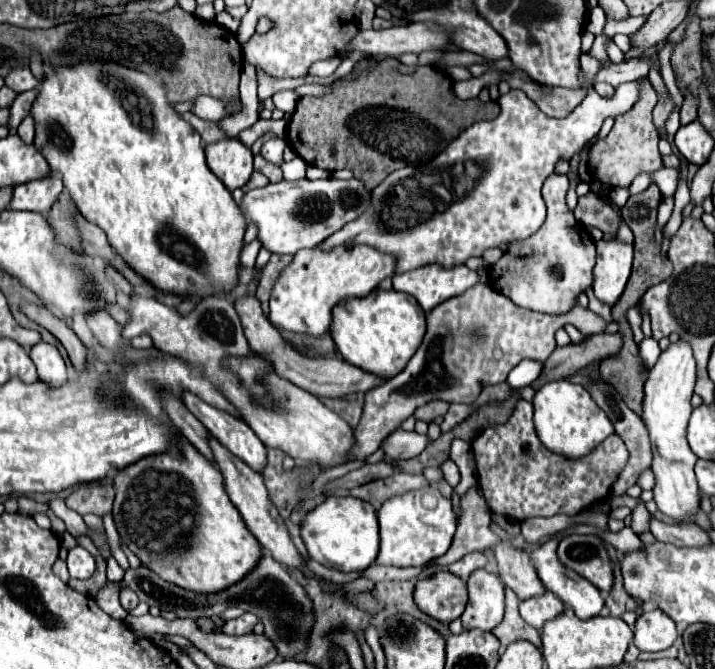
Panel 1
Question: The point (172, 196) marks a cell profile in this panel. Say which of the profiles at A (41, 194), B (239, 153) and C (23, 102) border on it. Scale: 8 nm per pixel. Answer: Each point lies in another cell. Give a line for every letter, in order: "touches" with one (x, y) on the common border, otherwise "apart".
A: touches (60, 179)
B: touches (213, 172)
C: touches (33, 101)

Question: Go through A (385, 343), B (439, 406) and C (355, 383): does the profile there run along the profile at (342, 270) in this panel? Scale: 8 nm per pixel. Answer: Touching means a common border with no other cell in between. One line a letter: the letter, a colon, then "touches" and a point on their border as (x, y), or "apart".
A: touches (344, 301)
B: apart
C: touches (270, 322)

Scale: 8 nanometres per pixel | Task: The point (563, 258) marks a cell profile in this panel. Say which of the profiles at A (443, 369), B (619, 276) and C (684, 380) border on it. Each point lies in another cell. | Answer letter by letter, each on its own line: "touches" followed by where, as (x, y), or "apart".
A: touches (525, 307)
B: touches (594, 264)
C: apart

